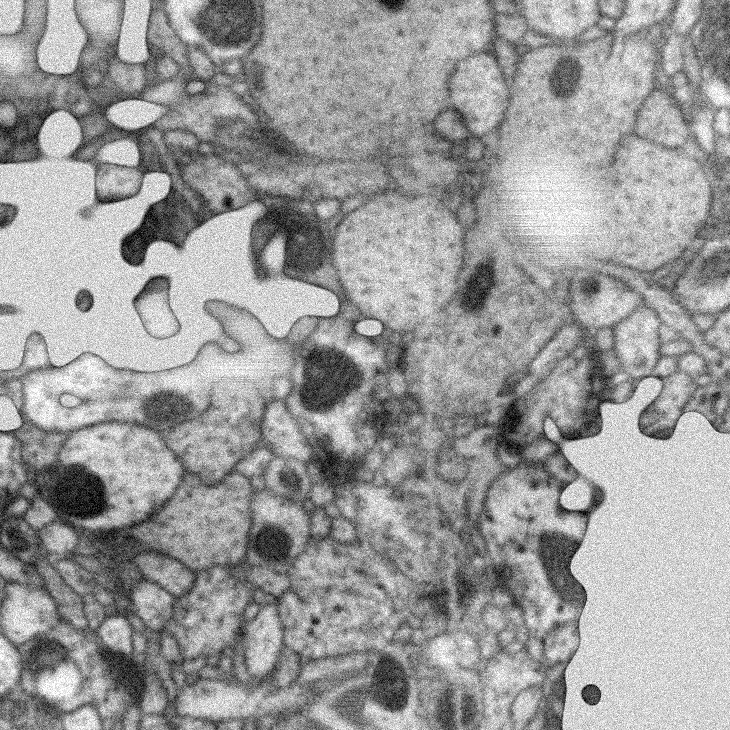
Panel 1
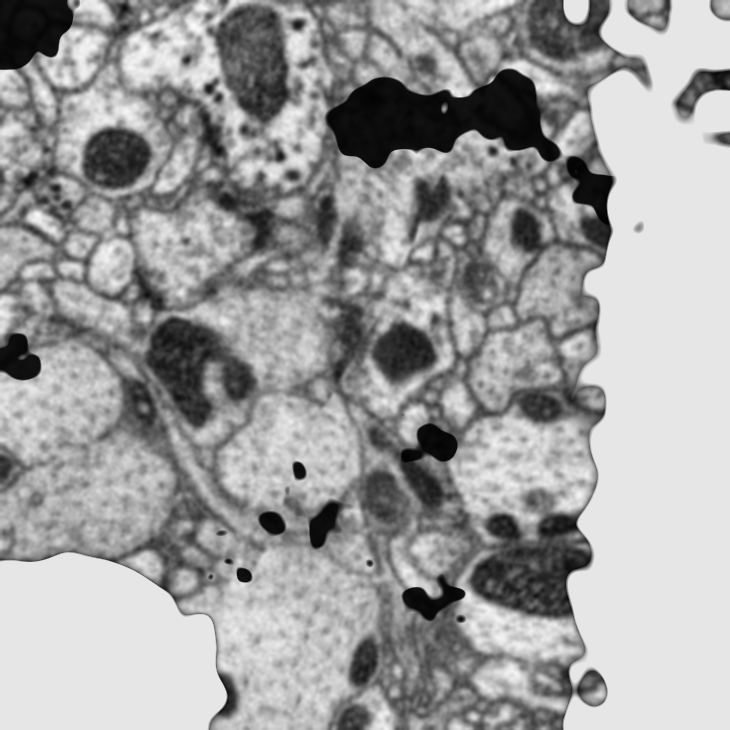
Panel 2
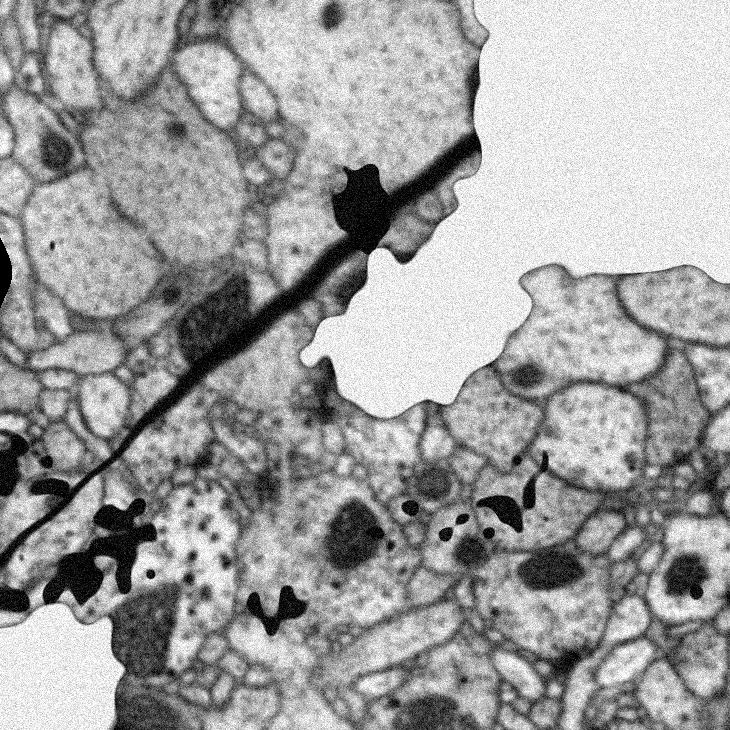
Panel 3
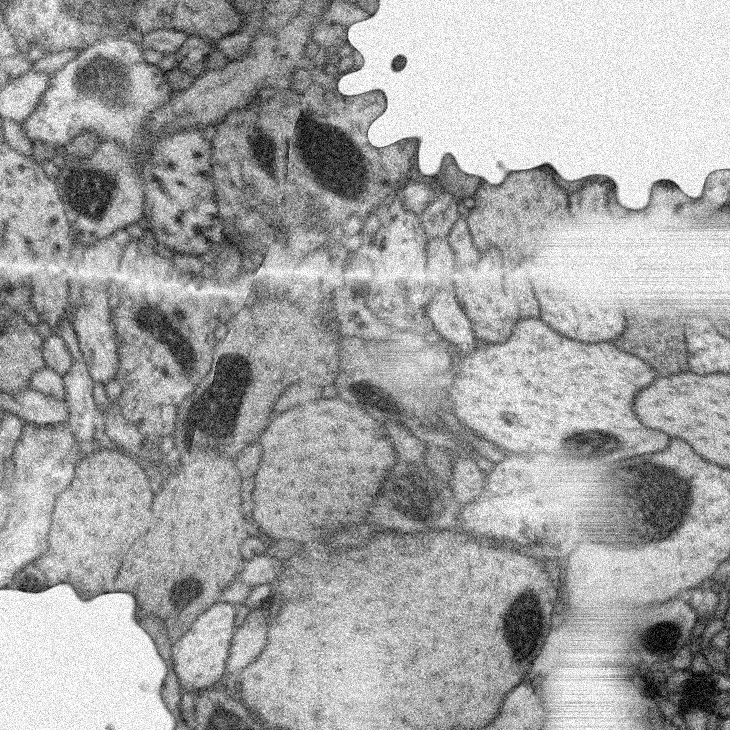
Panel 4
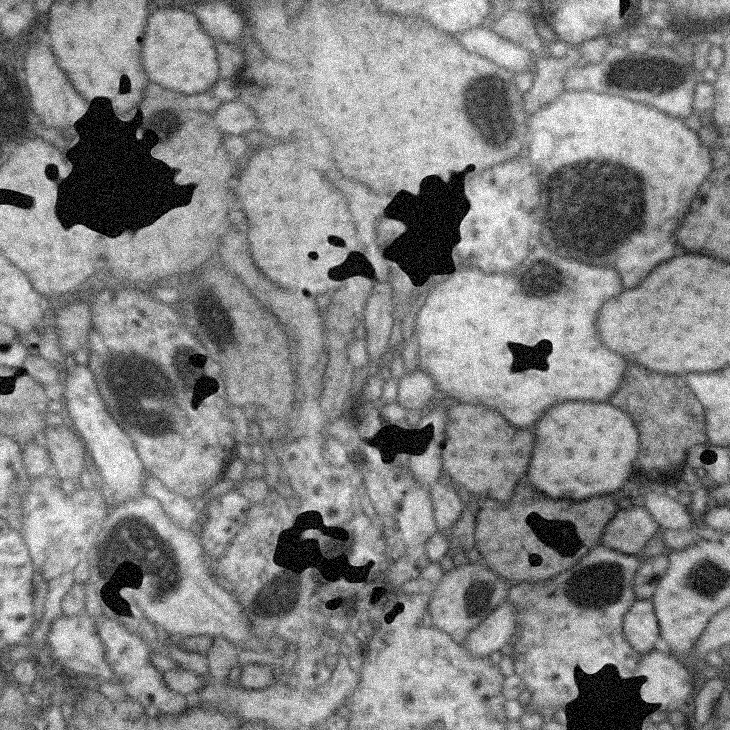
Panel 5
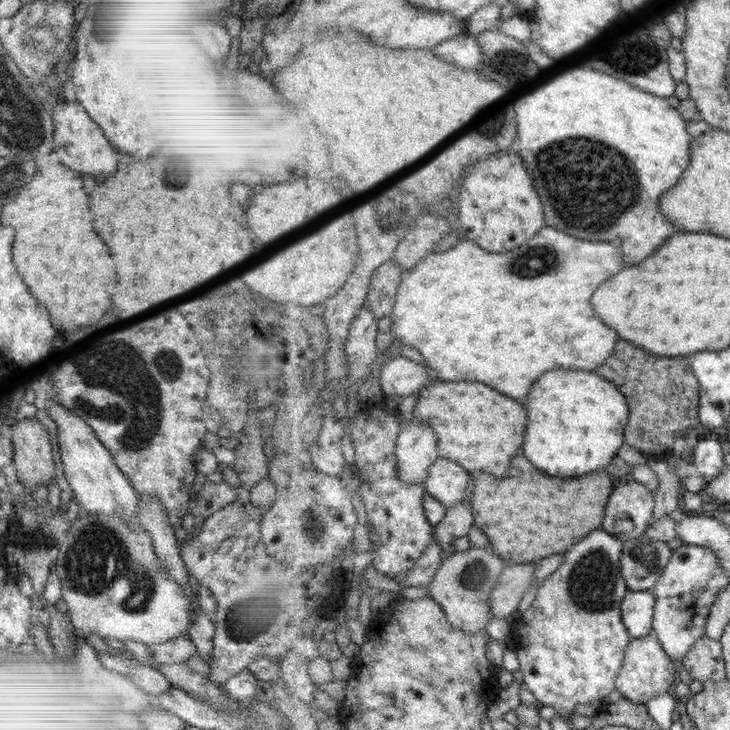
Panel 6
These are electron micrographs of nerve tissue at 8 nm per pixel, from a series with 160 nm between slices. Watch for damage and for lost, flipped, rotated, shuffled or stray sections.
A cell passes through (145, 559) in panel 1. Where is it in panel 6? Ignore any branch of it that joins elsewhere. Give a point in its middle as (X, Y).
(629, 510)

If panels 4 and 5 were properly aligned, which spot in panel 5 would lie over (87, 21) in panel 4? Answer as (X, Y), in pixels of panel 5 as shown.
(122, 708)

